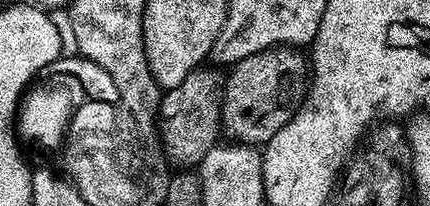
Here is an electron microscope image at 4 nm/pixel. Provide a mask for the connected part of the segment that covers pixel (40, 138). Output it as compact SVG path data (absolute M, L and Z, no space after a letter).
M58 59L48 62L48 66L44 66L27 87L16 109L16 120L19 125L27 124L30 127L34 144L40 151L58 158L64 151L66 133L74 111L79 102L94 102L94 92L90 92L90 88L86 88L86 84L82 84L74 72L50 72L50 68L58 68Z

